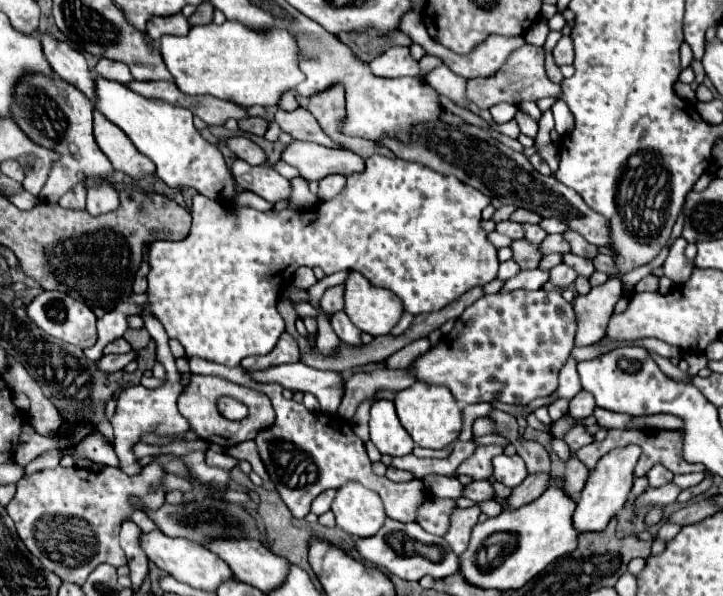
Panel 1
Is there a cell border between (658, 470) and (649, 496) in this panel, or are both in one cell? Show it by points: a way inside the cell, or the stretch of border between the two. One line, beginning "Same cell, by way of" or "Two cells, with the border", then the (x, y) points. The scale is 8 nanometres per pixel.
Two cells, with the border (648, 486), (651, 486), (652, 488), (662, 487), (663, 485), (672, 482)

